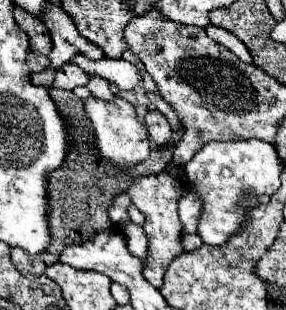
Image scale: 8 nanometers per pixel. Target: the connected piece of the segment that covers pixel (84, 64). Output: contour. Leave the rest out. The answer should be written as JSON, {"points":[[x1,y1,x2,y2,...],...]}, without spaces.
{"points":[[76,55,72,63,80,65,88,75,96,73,100,77,106,77,110,83,116,83,120,91,132,91,138,81,142,81,140,71,124,61,124,59,100,59,100,61,90,61,84,55]]}

